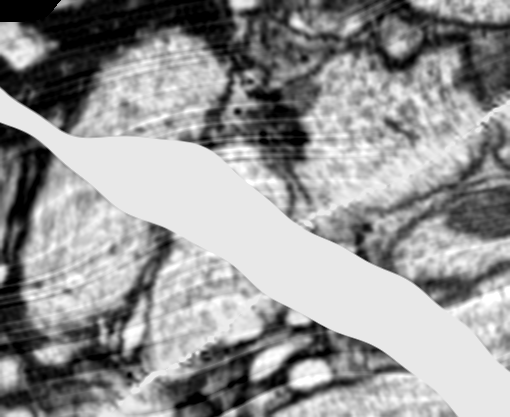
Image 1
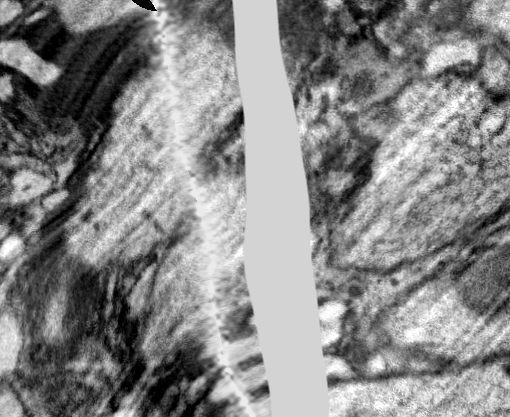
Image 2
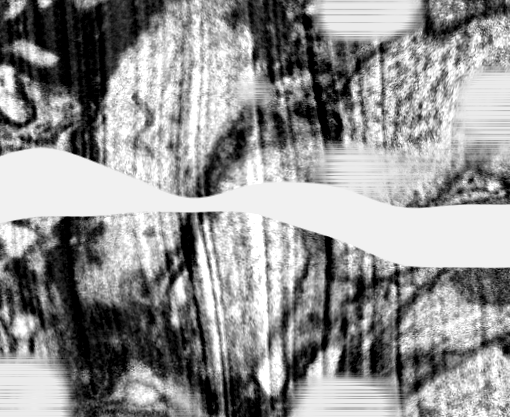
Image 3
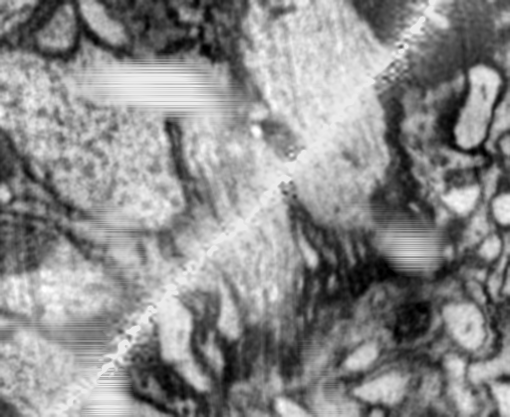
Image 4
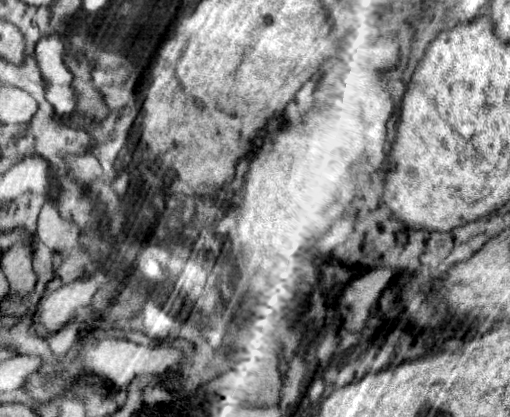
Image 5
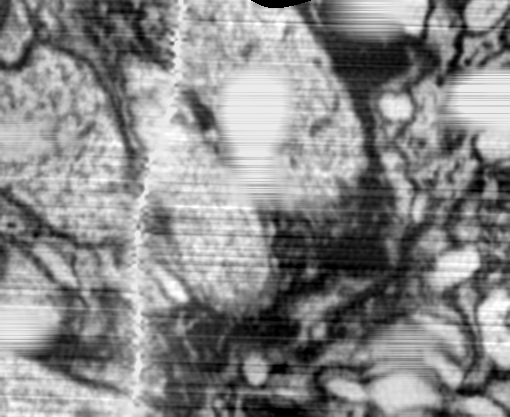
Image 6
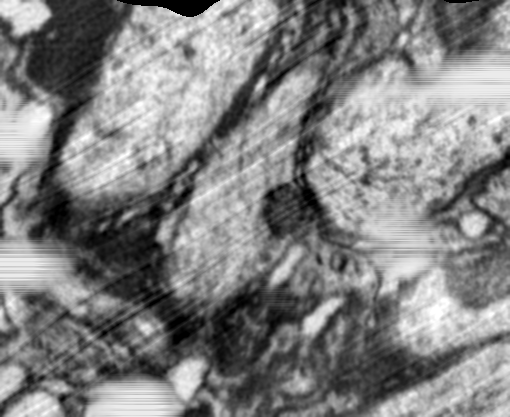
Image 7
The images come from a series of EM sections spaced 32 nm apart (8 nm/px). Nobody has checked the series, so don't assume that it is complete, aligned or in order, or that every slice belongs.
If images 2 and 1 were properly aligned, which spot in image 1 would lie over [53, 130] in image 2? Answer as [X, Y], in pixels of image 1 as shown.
[5, 135]

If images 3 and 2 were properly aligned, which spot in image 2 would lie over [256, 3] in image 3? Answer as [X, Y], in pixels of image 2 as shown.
[304, 0]

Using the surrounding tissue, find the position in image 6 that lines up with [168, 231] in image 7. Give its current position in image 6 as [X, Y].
[266, 221]

